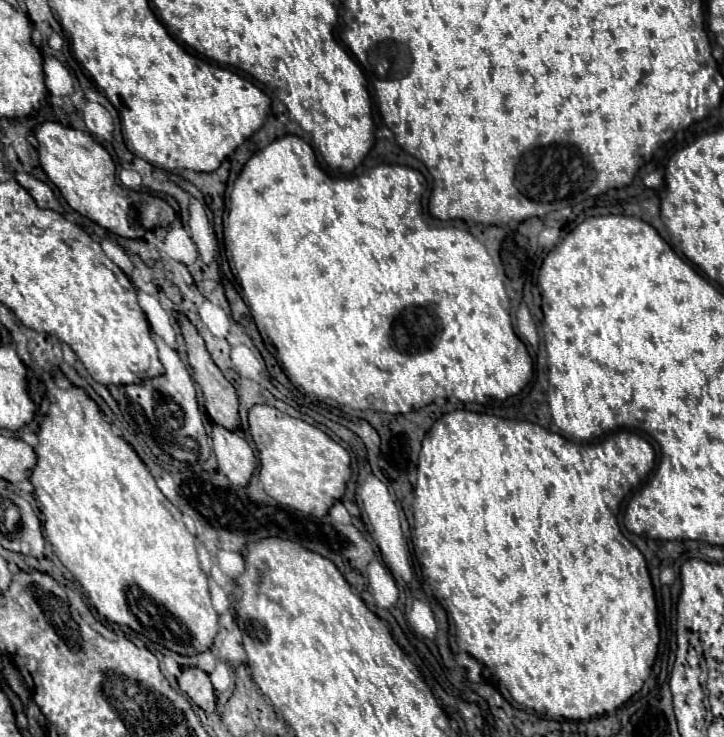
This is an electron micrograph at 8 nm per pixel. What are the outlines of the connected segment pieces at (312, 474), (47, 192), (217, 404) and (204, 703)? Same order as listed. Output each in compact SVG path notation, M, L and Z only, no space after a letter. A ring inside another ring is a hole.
M269 405L251 407L249 427L259 449L259 479L263 489L273 499L281 499L283 505L291 509L325 517L333 503L343 497L345 485L351 477L349 453L321 429L301 419L289 417L287 413L281 413Z
M17 173L15 179L29 191L29 195L33 197L40 208L51 209L61 214L64 213L59 200L47 183L35 179L33 175L27 175L27 173Z
M179 315L179 325L181 325L181 333L183 333L183 339L185 339L185 345L187 345L189 363L193 367L193 377L199 383L199 387L203 391L203 397L205 397L205 409L207 409L207 413L211 415L211 419L213 419L215 425L221 425L221 427L225 427L229 431L237 431L241 427L241 423L239 423L239 397L237 397L235 387L223 377L223 373L219 371L219 367L213 363L213 359L211 359L211 355L209 355L209 351L205 347L203 337L189 323L189 319L183 317L183 315Z
M197 667L183 669L183 673L179 677L179 687L205 713L215 711L215 691L213 691L211 679L209 679L209 675L205 671L201 671Z

